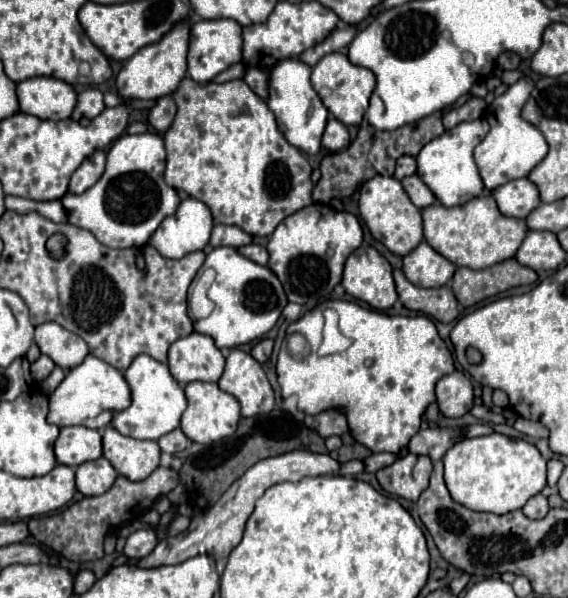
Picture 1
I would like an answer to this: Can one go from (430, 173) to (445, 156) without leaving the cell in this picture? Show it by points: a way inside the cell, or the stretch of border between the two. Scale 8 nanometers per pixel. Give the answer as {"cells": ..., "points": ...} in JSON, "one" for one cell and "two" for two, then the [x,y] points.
{"cells":"one","points":[[436,165]]}

